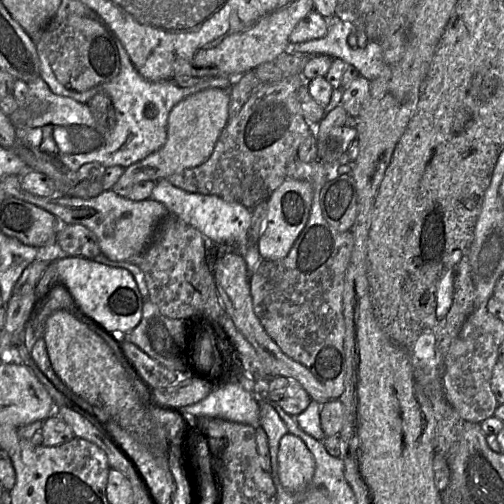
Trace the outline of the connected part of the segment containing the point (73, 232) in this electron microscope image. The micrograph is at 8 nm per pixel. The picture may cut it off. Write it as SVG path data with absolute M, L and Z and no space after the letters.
M61 224L56 241L69 256L93 259L101 253L96 235L80 224Z

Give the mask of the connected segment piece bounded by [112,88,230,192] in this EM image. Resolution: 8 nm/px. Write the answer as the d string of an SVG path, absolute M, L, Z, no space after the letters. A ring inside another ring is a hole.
M212 88L198 92L177 103L169 114L166 143L146 158L126 167L112 190L124 191L145 180L156 182L186 168L194 168L203 164L212 154L222 130L228 123L229 102L229 91Z

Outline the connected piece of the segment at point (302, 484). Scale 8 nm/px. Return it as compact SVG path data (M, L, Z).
M291 433L284 435L277 460L278 477L286 490L300 492L309 486L315 473L315 460L301 438Z

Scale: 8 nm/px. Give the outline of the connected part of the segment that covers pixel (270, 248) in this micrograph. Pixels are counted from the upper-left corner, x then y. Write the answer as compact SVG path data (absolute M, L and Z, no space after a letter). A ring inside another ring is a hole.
M286 179L266 201L266 225L257 240L257 248L264 260L280 260L288 255L309 219L313 190L306 181Z

